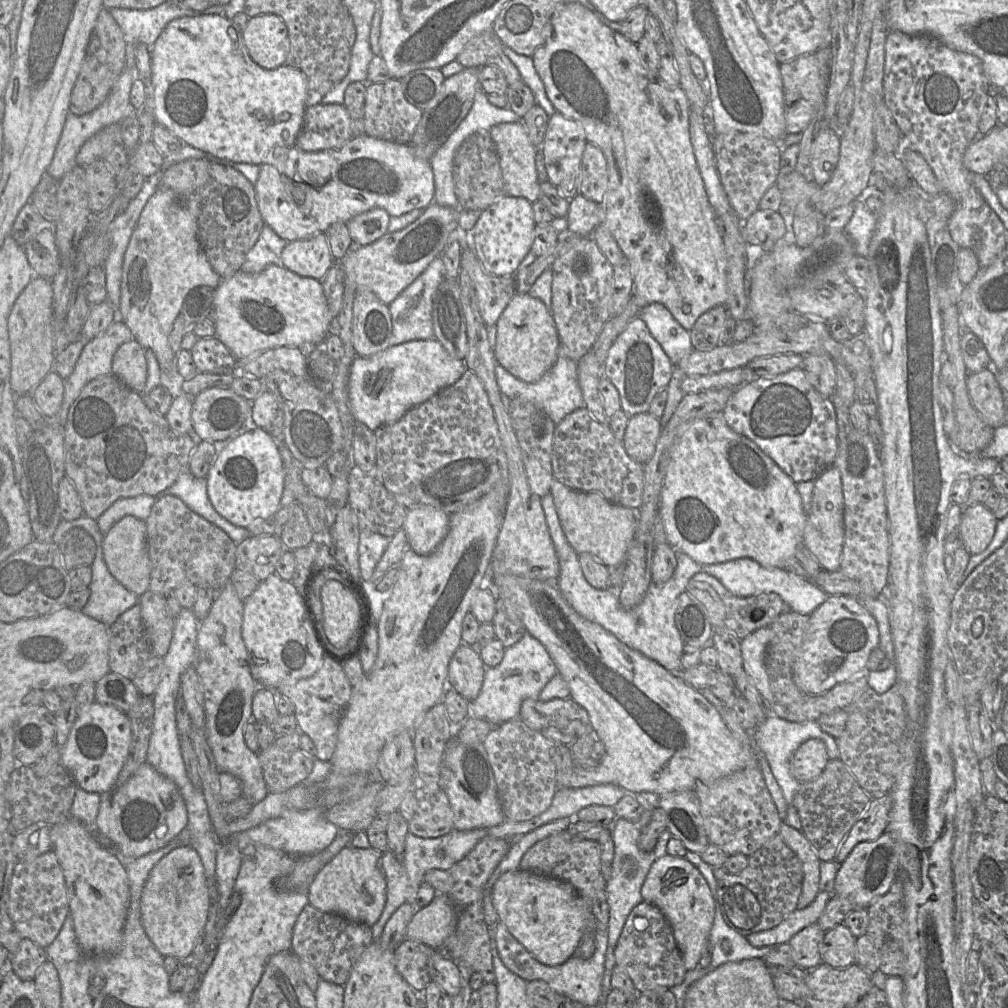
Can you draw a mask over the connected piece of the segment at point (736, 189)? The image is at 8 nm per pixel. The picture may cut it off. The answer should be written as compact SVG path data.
M715 133L713 137L716 168L729 203L741 221L756 210L765 192L776 184L782 147L777 141L751 133Z

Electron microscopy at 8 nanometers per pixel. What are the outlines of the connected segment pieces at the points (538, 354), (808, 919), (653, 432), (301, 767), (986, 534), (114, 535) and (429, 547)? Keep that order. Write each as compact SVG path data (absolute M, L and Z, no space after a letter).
M516 293L497 320L496 329L496 343L493 347L496 362L515 377L527 383L534 383L540 380L555 364L561 343L552 312L540 299L529 293Z
M820 891L814 901L804 909L796 909L776 927L753 933L747 941L753 947L771 947L789 943L791 938L807 926L818 922L832 894Z
M649 412L631 416L622 440L627 454L637 463L645 465L655 452L661 429L660 419Z
M271 744L257 753L269 792L281 793L303 782L311 773L314 757L301 749L286 752Z
M983 503L964 506L960 523L961 545L971 555L983 552L991 543L998 519Z
M125 516L114 524L102 542L104 561L110 573L127 590L141 596L149 590L151 562L147 547L146 523L134 516Z
M432 506L407 509L403 529L408 547L419 555L433 553L444 539L450 515Z

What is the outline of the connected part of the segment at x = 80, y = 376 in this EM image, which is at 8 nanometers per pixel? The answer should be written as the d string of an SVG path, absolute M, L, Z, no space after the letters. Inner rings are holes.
M116 319L98 336L86 343L73 372L64 381L61 407L56 416L48 420L64 428L69 408L83 387L97 377L112 375L114 353L122 344L133 339L129 327L121 319Z

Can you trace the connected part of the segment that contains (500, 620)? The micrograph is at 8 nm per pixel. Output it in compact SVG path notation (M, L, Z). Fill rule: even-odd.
M497 597L492 624L496 638L505 649L517 643L527 632L512 602L503 597Z

